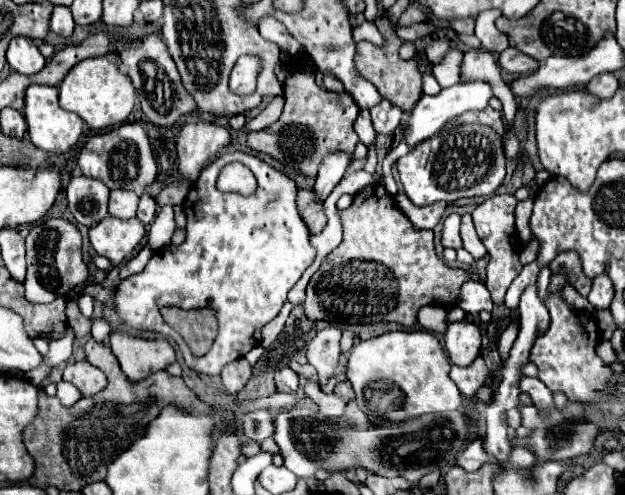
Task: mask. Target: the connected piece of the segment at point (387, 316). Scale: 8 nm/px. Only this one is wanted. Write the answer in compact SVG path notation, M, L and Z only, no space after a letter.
M372 184L356 194L348 210L340 210L344 240L334 248L306 286L306 318L336 324L396 322L414 326L418 310L426 304L454 308L460 288L468 280L482 280L464 270L450 268L434 250L434 232L414 228L398 210L384 186Z

